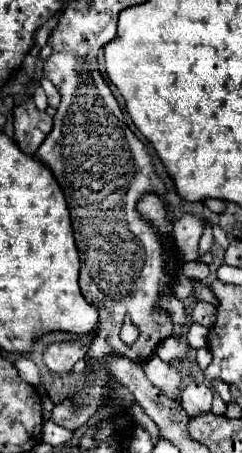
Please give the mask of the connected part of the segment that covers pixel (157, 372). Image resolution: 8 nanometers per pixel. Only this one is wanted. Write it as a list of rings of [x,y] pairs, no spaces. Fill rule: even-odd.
[[[151,356],[149,360],[143,362],[143,370],[145,370],[147,380],[153,386],[159,386],[159,390],[167,392],[167,396],[171,396],[171,398],[177,396],[179,384],[181,384],[181,374],[179,374],[177,366],[165,364],[157,356]]]

